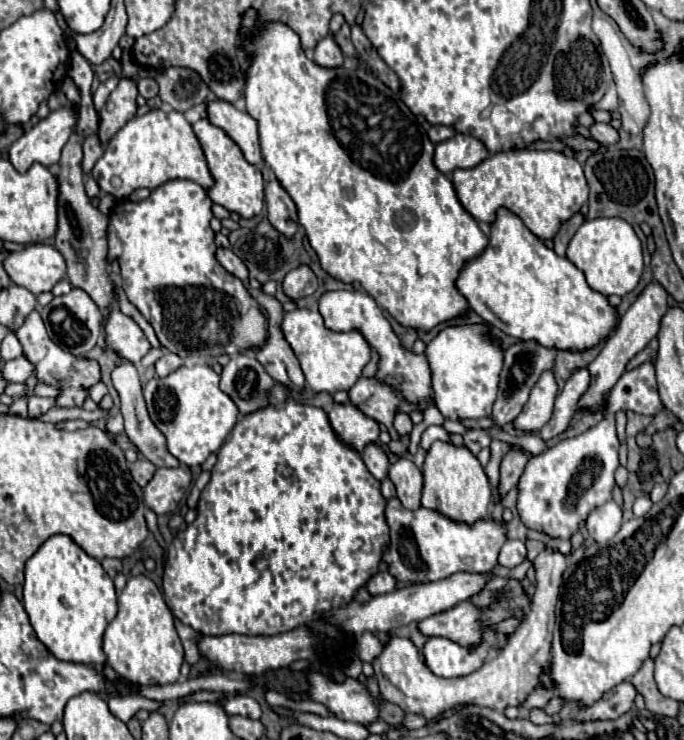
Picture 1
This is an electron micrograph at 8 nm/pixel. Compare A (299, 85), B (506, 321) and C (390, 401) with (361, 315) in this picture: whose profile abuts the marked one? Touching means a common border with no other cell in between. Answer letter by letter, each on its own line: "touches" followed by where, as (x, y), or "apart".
A: touches (371, 297)
B: apart
C: touches (391, 385)

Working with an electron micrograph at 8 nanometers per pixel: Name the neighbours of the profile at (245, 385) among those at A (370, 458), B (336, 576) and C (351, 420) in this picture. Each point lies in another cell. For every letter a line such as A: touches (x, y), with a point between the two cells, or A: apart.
A: apart
B: touches (264, 405)
C: apart

